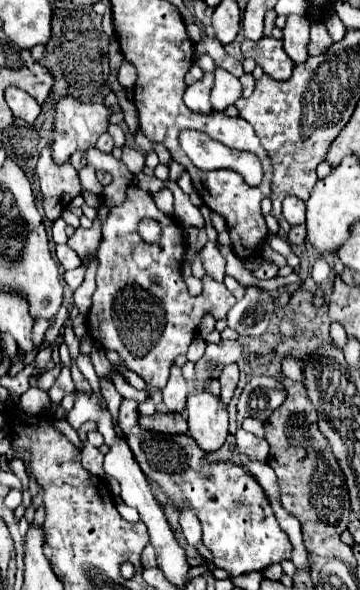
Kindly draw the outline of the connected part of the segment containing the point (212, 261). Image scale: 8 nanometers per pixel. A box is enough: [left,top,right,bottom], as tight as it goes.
[199,243,225,281]

